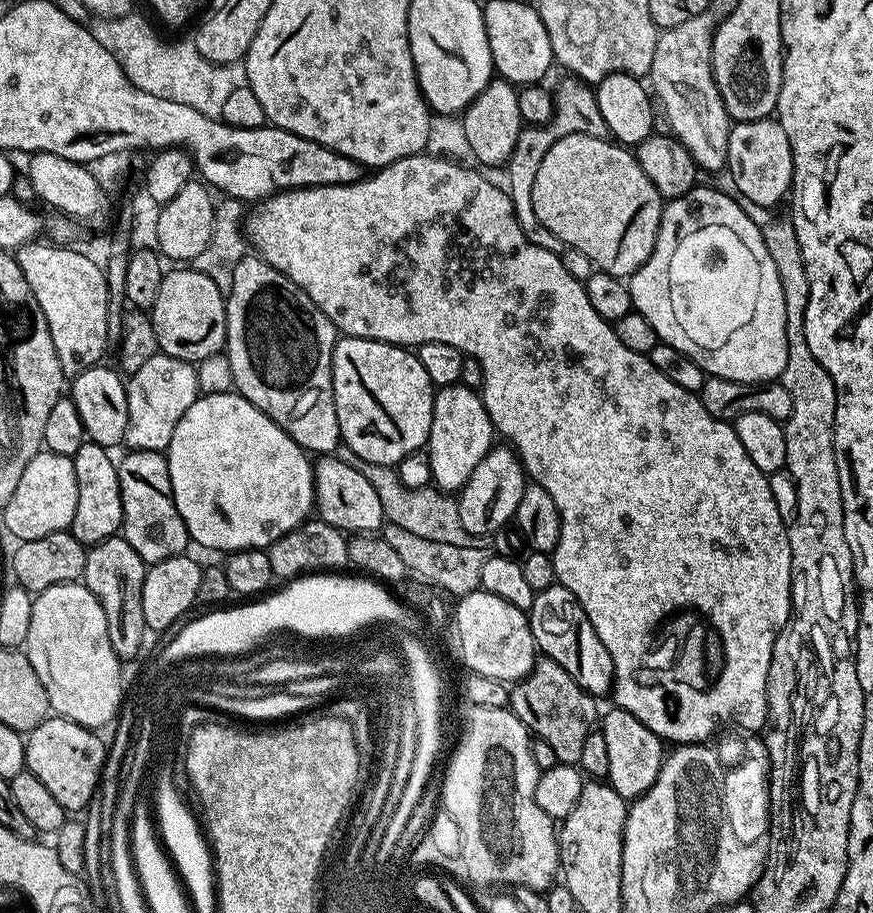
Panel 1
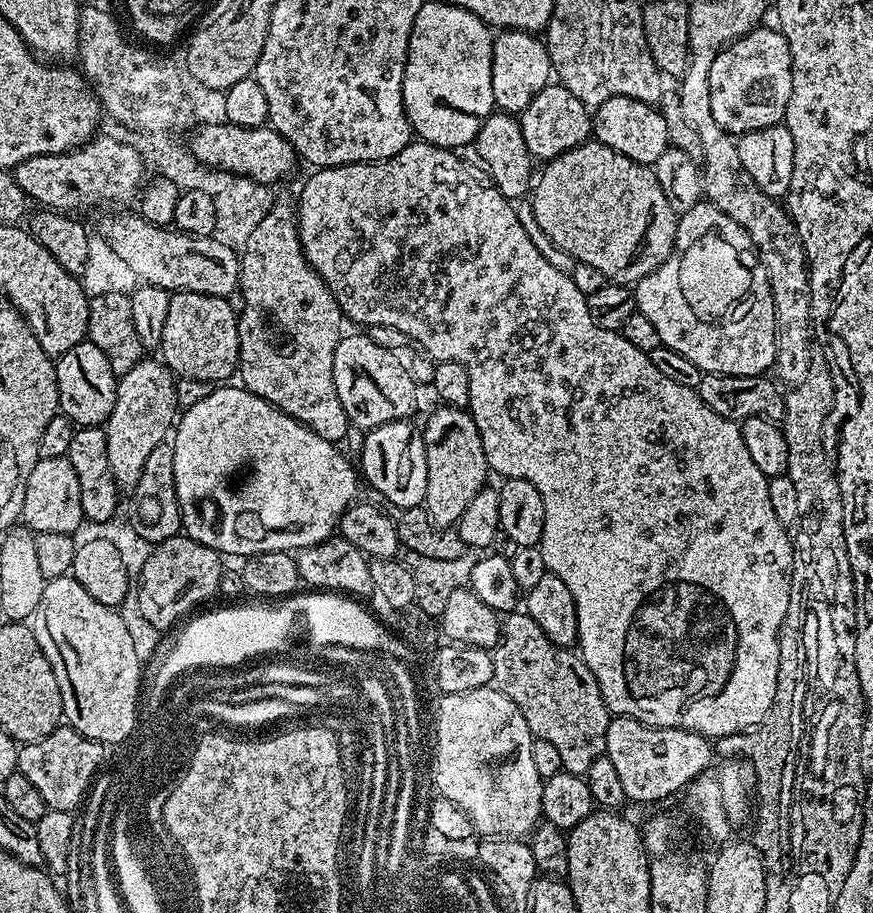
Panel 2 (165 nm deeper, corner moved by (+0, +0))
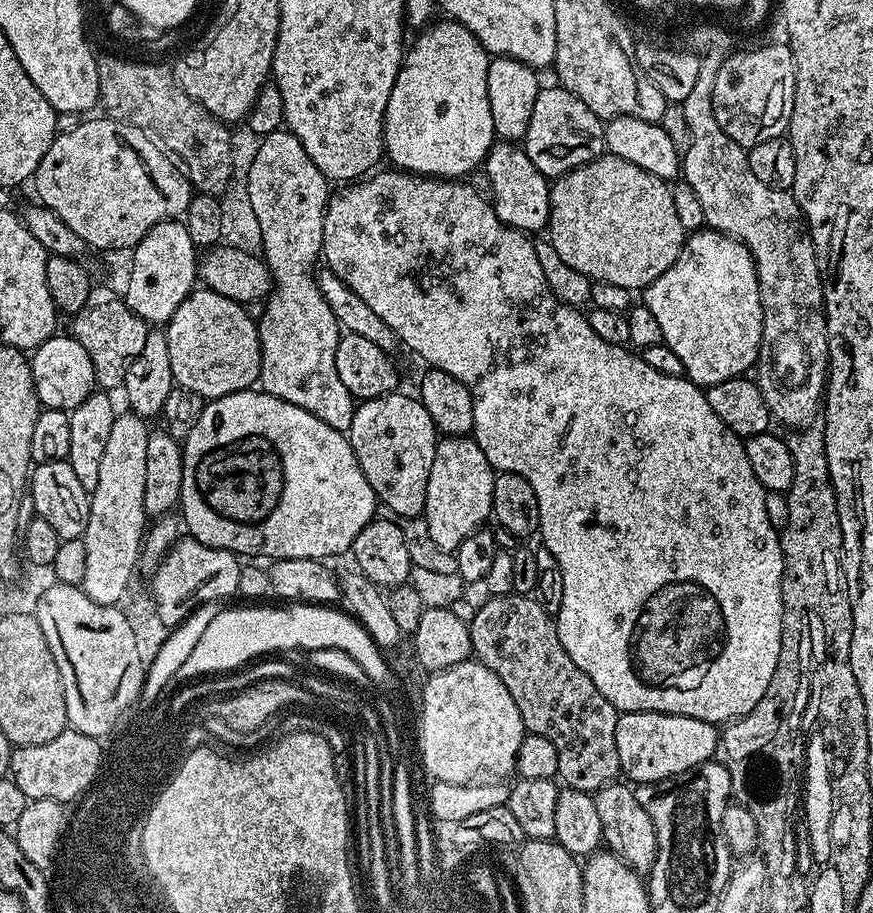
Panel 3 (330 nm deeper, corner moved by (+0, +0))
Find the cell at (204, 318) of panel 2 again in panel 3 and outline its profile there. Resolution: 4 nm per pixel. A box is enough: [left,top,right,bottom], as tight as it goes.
[166,286,260,401]

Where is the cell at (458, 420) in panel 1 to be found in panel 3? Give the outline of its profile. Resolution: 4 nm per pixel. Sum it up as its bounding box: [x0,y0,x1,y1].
[422,435,495,552]

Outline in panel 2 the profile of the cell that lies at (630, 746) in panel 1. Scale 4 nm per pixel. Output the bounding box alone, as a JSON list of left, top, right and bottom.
[604,716,712,804]

